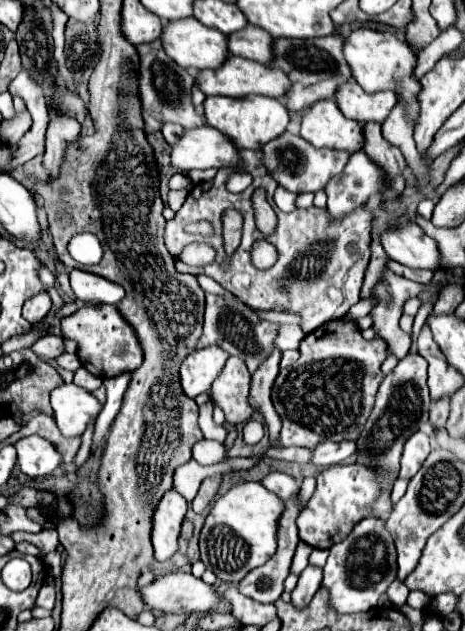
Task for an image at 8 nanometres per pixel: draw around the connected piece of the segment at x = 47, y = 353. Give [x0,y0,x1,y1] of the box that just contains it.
[31,335,65,361]

